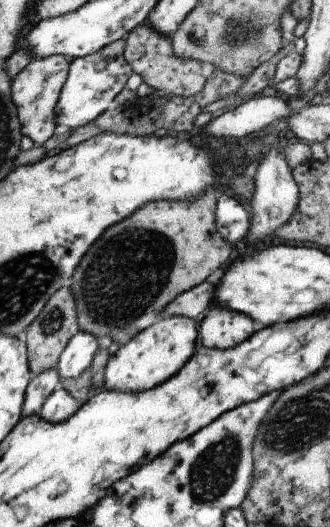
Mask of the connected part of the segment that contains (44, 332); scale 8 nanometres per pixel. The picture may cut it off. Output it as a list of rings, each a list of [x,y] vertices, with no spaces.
[[[62,287],[42,308],[38,318],[26,328],[27,360],[30,371],[40,372],[56,368],[60,355],[69,340],[80,330],[77,322],[76,300],[69,287]]]

